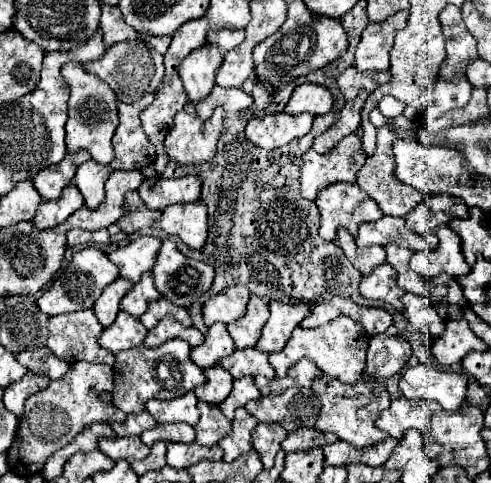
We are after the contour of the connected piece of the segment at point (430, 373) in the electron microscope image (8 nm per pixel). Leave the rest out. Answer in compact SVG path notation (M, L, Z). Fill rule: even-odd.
M432 365L406 367L400 377L400 391L406 399L428 399L440 403L446 411L456 411L466 399L468 377L464 373L440 371Z

